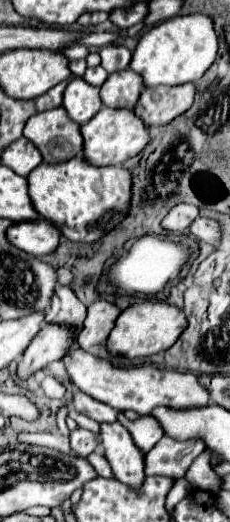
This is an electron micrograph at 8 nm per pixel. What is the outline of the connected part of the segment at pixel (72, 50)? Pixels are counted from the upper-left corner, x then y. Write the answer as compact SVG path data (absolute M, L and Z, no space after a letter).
M80 44L70 46L70 48L64 48L62 52L64 52L70 60L82 60L82 58L86 58L86 56L90 54L90 50L88 50L86 46L80 46Z

